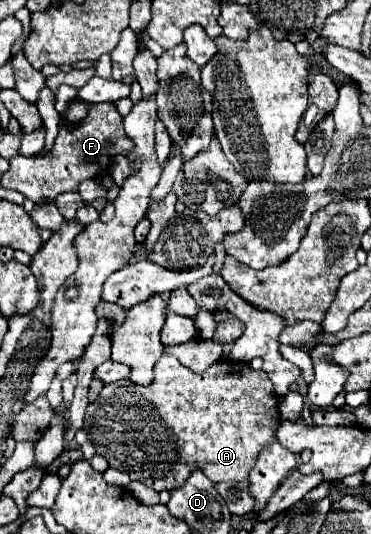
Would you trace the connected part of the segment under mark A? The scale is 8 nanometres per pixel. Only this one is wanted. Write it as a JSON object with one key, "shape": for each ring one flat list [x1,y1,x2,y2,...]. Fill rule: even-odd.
{"shape":[[162,356,154,366,154,380,146,386,130,380,104,384,96,402,88,404,84,418,84,432,94,444,96,452,132,480,148,488,174,490,186,482,192,470,204,470,214,482,240,482,248,478,260,452,276,440,280,426,280,410,274,388,264,370,252,370,244,362,220,360,202,373,194,373,182,366,174,356]]}

